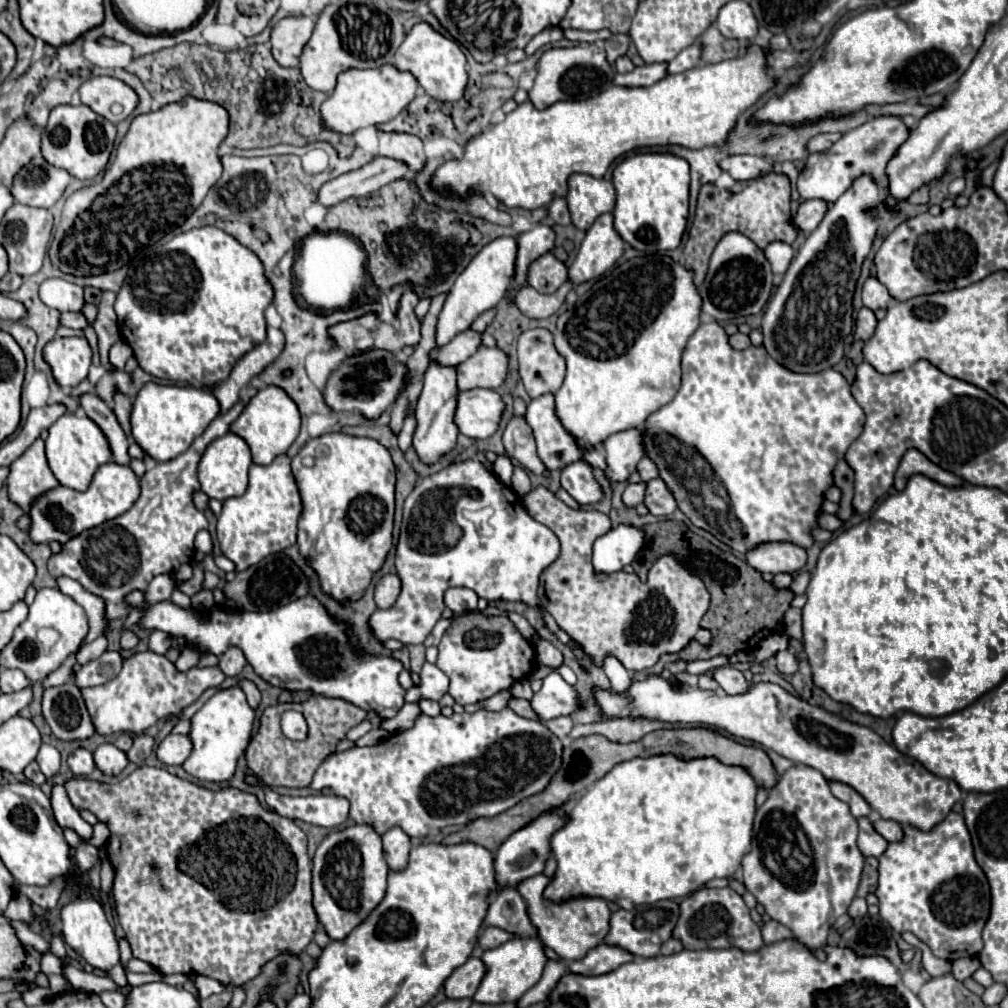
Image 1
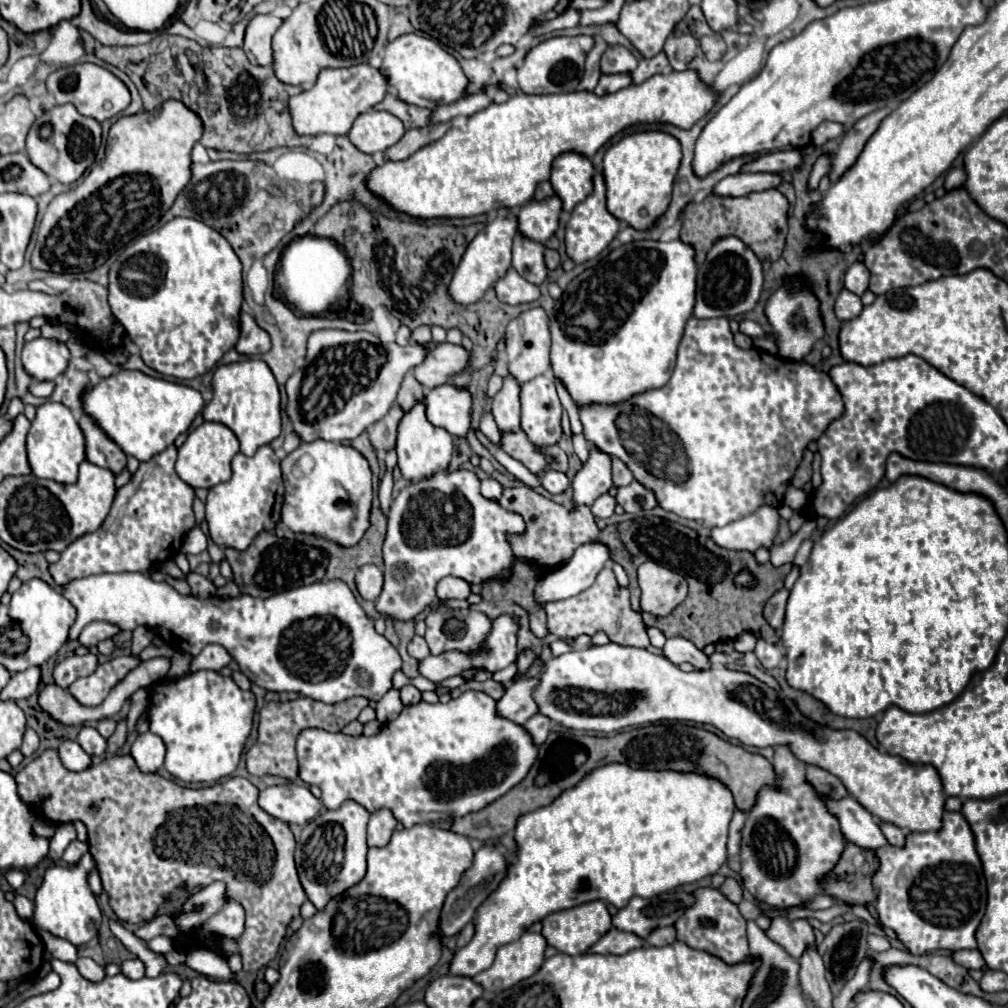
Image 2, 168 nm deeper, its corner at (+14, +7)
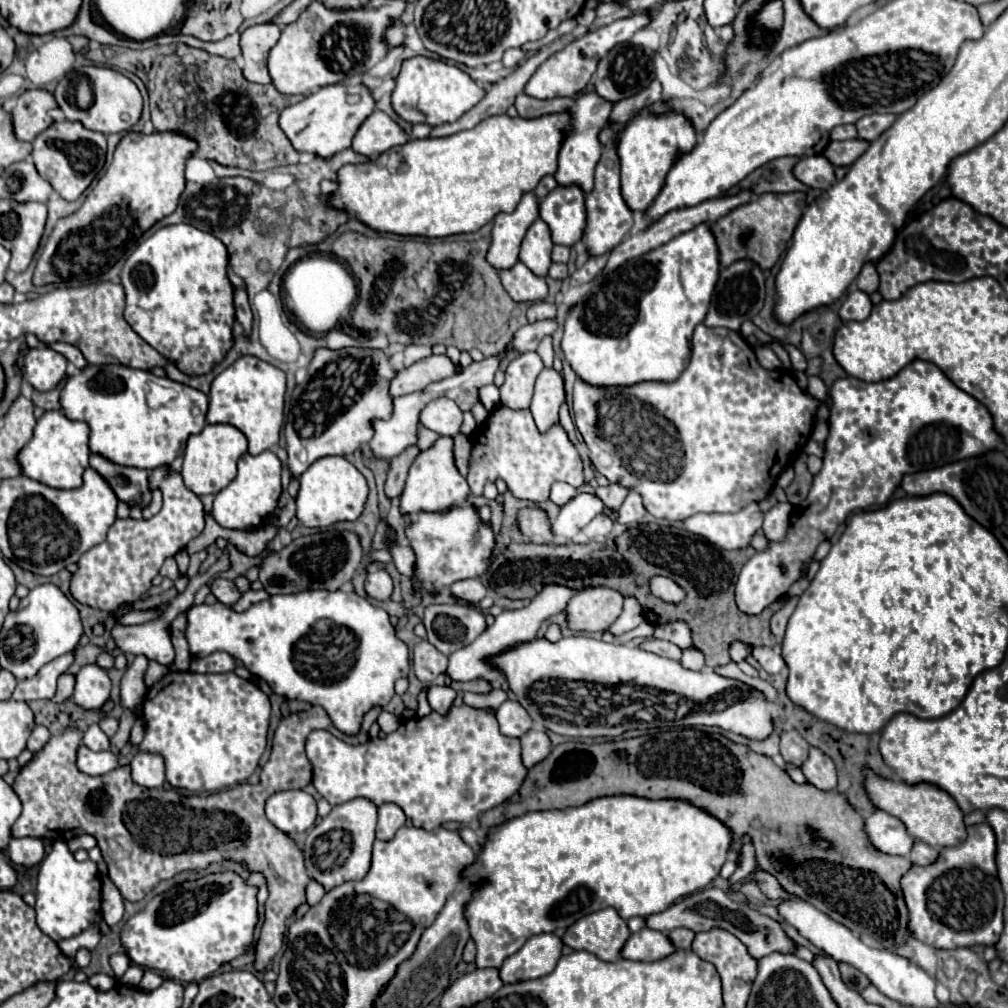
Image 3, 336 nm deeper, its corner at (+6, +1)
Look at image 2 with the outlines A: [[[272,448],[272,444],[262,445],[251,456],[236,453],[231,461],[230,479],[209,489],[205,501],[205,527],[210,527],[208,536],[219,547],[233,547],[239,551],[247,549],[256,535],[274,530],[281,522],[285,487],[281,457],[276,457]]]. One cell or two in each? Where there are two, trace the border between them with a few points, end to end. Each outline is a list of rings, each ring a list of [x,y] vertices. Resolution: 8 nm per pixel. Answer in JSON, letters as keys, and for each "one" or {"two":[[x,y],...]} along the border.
{"A":"one"}

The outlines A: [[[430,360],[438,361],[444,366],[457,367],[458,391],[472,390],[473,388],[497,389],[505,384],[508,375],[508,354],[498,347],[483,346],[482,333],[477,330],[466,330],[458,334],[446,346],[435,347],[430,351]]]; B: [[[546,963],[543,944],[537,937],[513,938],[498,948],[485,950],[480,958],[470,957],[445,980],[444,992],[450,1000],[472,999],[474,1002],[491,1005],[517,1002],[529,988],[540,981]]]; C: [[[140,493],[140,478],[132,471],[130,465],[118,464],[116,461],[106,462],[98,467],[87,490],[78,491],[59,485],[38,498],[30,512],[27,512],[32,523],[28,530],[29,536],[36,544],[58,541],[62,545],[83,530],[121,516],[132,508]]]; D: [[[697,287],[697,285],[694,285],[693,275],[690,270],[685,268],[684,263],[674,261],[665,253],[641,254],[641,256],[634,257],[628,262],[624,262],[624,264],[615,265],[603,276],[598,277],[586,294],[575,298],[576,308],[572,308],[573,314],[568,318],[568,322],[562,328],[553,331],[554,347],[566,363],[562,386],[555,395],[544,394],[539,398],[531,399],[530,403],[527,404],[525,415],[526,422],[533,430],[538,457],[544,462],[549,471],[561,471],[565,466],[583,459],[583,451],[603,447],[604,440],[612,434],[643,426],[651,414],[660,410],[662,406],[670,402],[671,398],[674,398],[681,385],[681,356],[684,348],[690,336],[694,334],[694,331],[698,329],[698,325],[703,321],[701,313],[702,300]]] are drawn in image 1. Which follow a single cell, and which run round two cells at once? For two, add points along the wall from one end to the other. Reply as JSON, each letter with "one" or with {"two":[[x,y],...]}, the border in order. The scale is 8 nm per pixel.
{"A":{"two":[[482,346],[480,345],[457,367]]},"B":{"two":[[480,958],[485,972],[472,998]]},"C":"one","D":{"two":[[555,395],[554,411],[557,419],[583,450]]}}

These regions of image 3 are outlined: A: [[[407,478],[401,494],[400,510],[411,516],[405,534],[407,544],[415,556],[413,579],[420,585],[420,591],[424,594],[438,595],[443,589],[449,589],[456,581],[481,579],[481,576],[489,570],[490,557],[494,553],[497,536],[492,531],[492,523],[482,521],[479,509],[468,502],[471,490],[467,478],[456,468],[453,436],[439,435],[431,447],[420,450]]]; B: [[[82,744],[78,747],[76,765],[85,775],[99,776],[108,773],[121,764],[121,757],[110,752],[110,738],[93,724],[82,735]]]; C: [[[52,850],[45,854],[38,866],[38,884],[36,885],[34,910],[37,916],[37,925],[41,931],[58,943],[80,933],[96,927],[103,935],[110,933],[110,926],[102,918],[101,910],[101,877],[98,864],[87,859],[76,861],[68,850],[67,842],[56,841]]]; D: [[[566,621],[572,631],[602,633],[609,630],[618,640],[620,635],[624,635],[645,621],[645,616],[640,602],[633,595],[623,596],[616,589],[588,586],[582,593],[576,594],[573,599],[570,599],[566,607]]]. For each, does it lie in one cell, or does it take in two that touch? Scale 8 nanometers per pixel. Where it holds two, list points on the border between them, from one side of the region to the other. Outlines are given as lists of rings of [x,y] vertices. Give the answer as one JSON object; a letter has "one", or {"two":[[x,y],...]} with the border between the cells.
{"A":{"two":[[467,500],[454,504],[443,511],[419,511],[410,515]]},"B":{"two":[[82,744],[94,751],[108,750]]},"C":"one","D":{"two":[[625,596],[621,613],[609,626],[609,630]]}}

